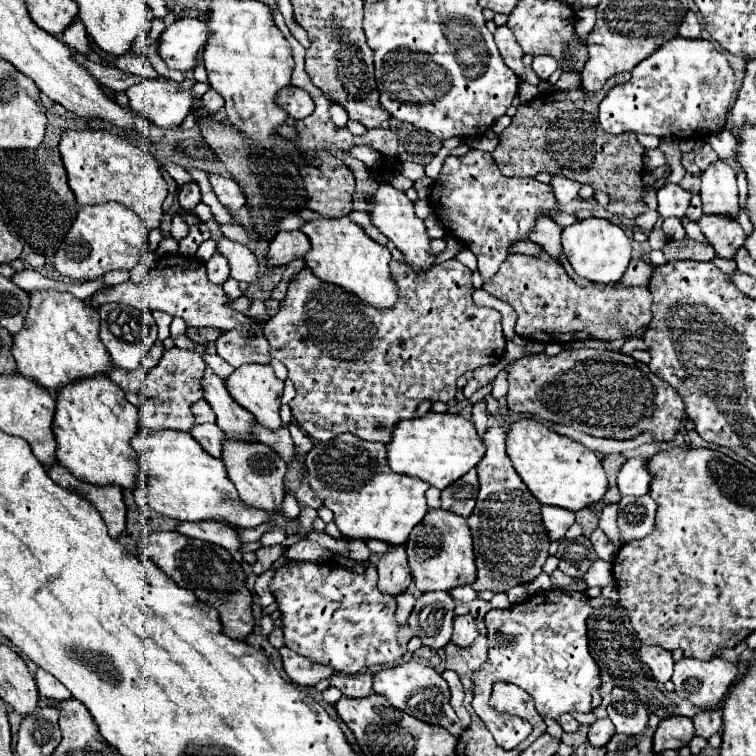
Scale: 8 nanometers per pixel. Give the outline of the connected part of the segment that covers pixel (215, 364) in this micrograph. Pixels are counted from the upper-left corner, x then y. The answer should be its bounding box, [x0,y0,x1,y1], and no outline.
[203,354,235,380]

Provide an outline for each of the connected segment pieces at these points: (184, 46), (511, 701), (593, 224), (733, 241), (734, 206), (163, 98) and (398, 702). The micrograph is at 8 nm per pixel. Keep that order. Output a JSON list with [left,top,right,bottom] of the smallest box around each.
[[159,18,209,72],[490,682,547,738],[561,218,631,284],[697,216,745,260],[701,160,739,218],[127,78,211,128],[373,662,461,736]]

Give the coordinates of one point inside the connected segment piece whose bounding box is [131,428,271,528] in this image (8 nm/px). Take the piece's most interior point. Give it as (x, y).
(177, 478)

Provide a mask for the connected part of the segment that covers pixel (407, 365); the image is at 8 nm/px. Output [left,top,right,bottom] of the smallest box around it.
[263,260,505,444]

